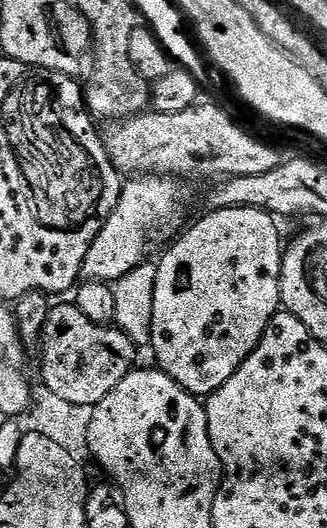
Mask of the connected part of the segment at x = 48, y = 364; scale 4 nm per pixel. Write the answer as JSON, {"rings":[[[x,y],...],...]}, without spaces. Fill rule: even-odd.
{"rings":[[[70,303],[70,305],[55,304],[51,308],[42,328],[41,345],[44,389],[52,392],[53,395],[68,400],[69,403],[98,405],[100,399],[104,399],[104,395],[108,395],[108,391],[112,391],[112,387],[116,387],[116,383],[124,380],[136,365],[136,361],[134,361],[134,352],[136,352],[134,341],[128,339],[128,335],[124,335],[124,331],[120,331],[113,324],[92,323],[92,319],[88,319],[88,315],[80,312],[77,304],[74,303]]]}

